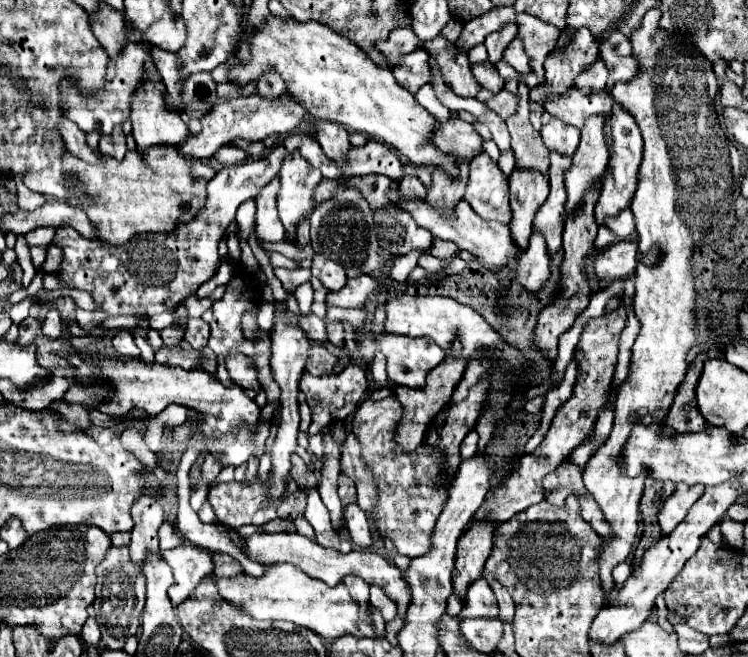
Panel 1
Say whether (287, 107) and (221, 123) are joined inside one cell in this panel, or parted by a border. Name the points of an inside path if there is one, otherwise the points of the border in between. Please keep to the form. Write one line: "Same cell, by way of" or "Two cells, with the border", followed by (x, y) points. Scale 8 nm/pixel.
Same cell, by way of (225, 133)

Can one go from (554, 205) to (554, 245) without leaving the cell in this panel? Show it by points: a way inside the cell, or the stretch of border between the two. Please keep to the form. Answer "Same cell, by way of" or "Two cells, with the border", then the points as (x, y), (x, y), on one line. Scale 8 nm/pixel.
Same cell, by way of (554, 225)

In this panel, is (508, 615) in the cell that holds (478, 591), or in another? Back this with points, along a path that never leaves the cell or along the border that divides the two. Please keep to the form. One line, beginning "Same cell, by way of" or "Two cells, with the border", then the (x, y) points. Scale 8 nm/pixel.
Two cells, with the border (482, 576), (484, 576), (485, 582), (488, 582), (488, 585), (492, 588), (493, 594), (495, 594), (496, 596), (497, 606), (499, 607), (499, 618)

